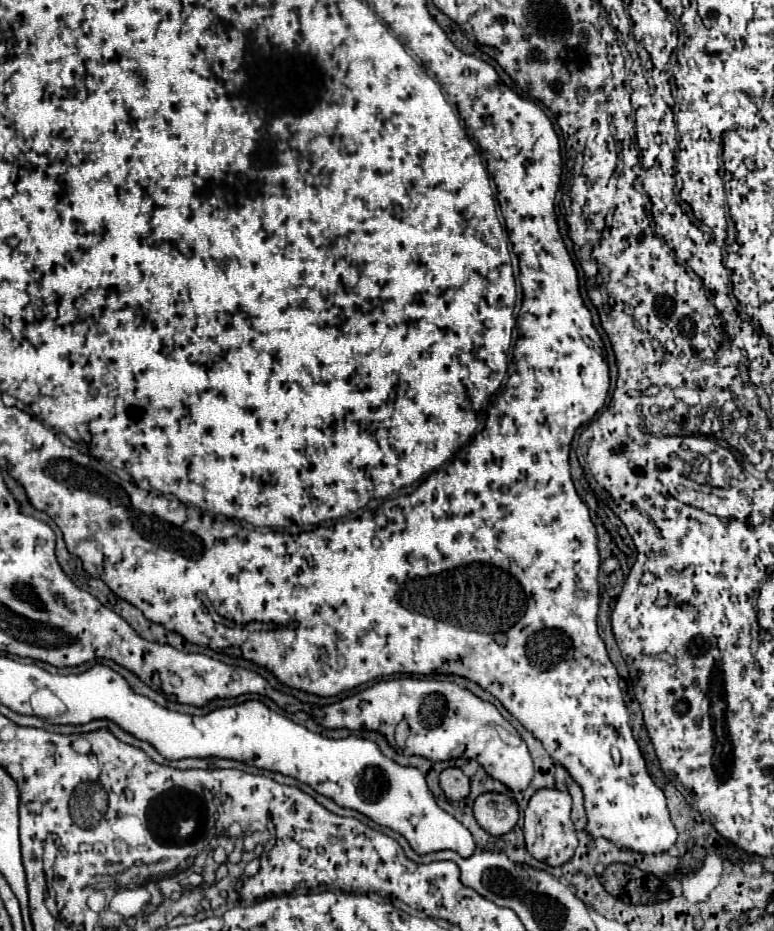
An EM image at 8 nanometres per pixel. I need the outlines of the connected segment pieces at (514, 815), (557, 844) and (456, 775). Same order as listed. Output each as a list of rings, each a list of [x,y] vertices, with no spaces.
[[[483,793],[475,799],[473,805],[475,819],[477,823],[491,835],[501,837],[509,833],[517,819],[519,819],[519,809],[513,797],[503,795],[503,793]]]
[[[543,789],[537,791],[525,809],[525,843],[527,851],[537,859],[545,861],[547,865],[563,865],[569,861],[577,847],[577,833],[571,821],[571,795],[559,789]]]
[[[449,767],[441,773],[441,789],[447,799],[465,799],[469,795],[469,777],[459,767]]]

